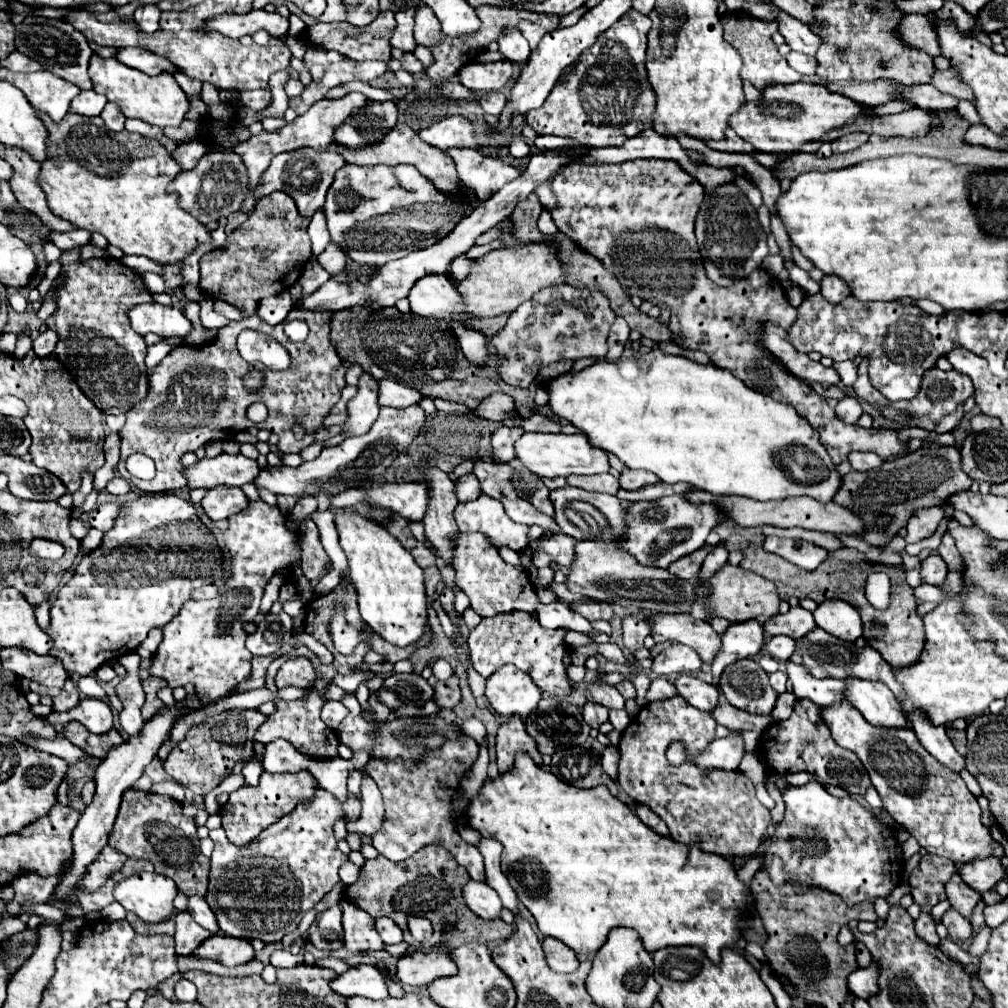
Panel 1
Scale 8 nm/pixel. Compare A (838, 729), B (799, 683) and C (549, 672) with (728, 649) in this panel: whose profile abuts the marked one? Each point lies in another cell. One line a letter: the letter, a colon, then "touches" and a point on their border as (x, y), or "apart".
A: apart
B: apart
C: apart

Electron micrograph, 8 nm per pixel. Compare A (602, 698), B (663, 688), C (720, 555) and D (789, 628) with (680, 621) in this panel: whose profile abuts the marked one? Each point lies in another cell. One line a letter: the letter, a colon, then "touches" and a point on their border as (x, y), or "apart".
A: apart
B: apart
C: apart
D: apart

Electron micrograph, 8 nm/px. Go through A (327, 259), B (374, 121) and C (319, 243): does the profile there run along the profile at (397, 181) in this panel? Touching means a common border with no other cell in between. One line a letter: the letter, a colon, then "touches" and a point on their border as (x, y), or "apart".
A: touches (340, 248)
B: apart
C: touches (326, 223)

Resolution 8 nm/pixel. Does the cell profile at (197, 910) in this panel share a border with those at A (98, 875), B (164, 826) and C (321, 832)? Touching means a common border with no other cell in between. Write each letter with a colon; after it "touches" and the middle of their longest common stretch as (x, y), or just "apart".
A: apart
B: touches (197, 895)
C: touches (217, 923)

